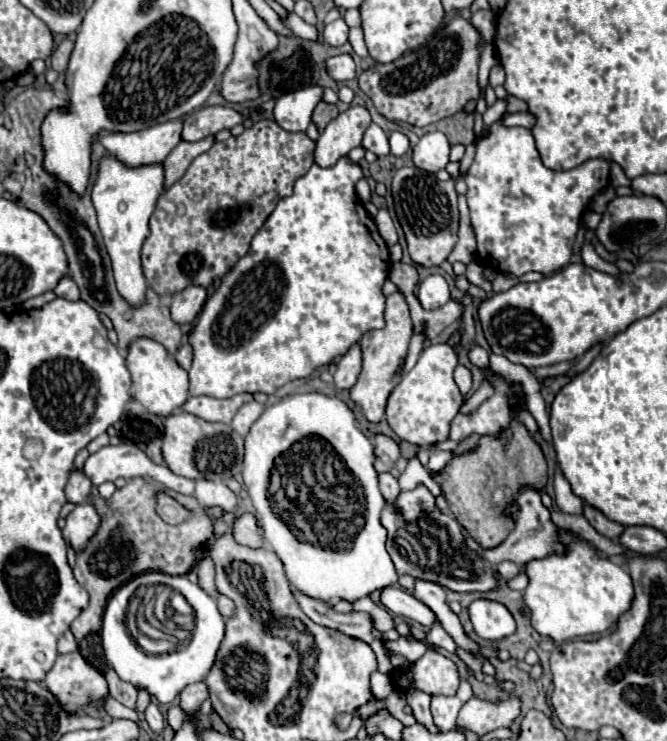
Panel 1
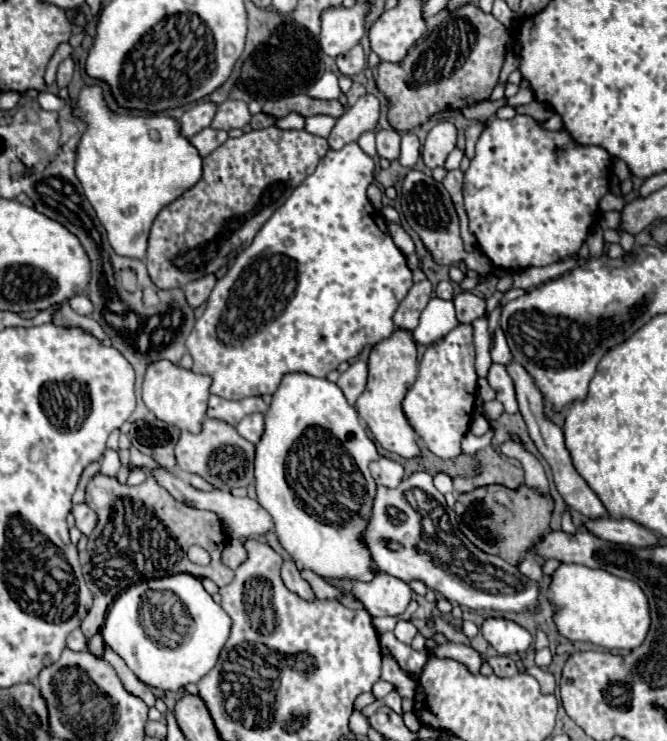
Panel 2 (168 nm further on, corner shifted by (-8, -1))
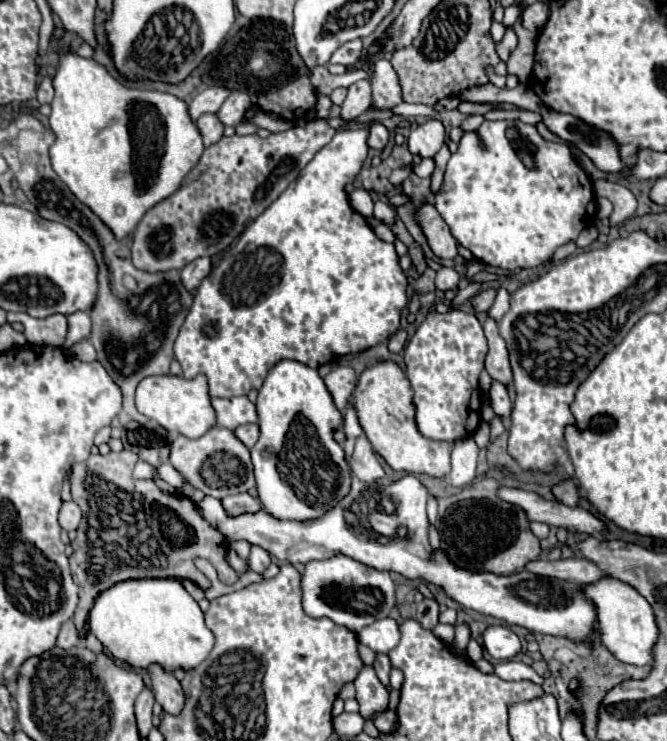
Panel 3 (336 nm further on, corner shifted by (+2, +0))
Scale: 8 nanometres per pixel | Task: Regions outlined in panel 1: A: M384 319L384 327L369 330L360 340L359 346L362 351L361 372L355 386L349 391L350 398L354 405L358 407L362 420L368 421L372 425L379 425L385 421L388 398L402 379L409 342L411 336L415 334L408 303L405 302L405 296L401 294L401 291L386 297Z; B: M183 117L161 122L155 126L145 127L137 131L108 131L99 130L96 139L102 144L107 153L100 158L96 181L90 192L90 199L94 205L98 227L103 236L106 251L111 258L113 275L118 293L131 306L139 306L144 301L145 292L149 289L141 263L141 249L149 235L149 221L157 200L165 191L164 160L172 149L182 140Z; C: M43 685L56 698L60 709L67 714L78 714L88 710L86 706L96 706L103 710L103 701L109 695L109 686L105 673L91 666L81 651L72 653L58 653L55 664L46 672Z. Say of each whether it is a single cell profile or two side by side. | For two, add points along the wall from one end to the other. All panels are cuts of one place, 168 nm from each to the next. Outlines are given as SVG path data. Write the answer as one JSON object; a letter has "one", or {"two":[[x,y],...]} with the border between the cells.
{"A":"one","B":{"two":[[107,153],[113,154],[131,166],[152,162],[162,163]]},"C":"one"}

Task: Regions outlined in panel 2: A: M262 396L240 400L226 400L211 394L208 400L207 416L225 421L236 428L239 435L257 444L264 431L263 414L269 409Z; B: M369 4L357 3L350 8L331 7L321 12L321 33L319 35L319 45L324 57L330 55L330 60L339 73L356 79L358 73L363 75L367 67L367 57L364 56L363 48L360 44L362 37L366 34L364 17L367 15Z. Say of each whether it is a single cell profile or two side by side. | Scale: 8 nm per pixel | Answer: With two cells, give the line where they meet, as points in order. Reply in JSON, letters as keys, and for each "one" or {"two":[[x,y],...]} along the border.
{"A":{"two":[[262,414],[257,411],[251,412],[235,427]]},"B":{"two":[[359,44],[355,44],[332,59]]}}

